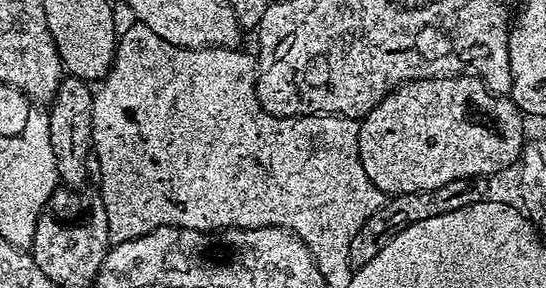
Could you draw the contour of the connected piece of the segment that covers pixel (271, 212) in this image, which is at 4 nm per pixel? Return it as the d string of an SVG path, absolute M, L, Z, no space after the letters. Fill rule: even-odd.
M134 22L131 28L118 37L114 64L110 73L97 85L92 106L92 149L96 172L102 175L100 195L108 214L108 230L114 244L140 238L157 228L191 228L197 232L219 233L227 228L289 228L301 238L319 265L350 263L352 238L356 230L376 214L384 203L384 193L364 174L358 153L359 121L346 116L273 116L260 106L256 94L258 57L236 48L181 48L164 42L160 34L152 34L148 26Z

